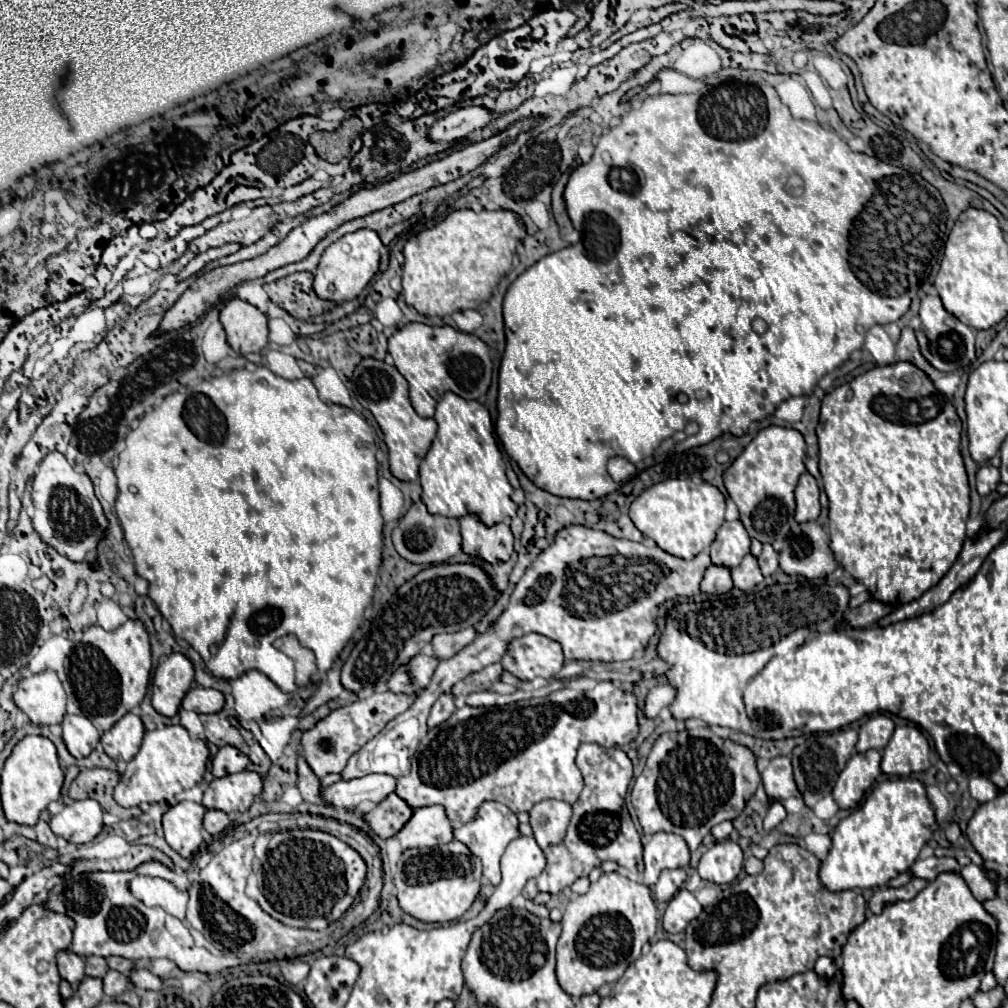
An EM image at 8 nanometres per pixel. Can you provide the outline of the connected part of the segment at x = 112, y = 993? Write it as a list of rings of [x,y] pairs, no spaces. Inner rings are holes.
[[[108,971],[104,977],[104,993],[108,997],[118,997],[126,989],[130,989],[132,983],[128,983],[128,977],[118,973],[118,971]]]

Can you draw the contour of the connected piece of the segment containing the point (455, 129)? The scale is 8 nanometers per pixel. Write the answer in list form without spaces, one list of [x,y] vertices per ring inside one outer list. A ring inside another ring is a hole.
[[[464,107],[448,113],[442,119],[436,119],[436,123],[428,129],[428,139],[432,141],[446,141],[454,143],[458,139],[468,137],[468,133],[482,129],[488,121],[492,121],[494,115],[484,107]]]

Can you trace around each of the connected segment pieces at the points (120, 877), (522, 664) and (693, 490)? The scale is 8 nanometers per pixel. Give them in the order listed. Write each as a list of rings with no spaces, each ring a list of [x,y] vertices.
[[[118,871],[118,873],[84,873],[66,877],[64,885],[58,885],[50,891],[44,905],[50,911],[66,913],[76,921],[72,951],[80,957],[100,955],[100,957],[126,957],[126,959],[156,959],[166,957],[174,961],[182,971],[202,971],[202,973],[220,973],[222,969],[234,967],[226,957],[214,957],[210,951],[196,947],[190,931],[182,921],[168,915],[162,907],[146,907],[138,901],[130,889],[130,879],[136,877],[136,871]]]
[[[528,633],[514,639],[502,657],[502,667],[522,681],[536,677],[556,677],[564,667],[560,643],[540,633]]]
[[[668,479],[658,485],[652,485],[650,489],[646,489],[642,495],[634,499],[634,503],[630,505],[630,519],[644,537],[654,539],[656,545],[666,553],[680,559],[694,559],[700,551],[708,549],[710,543],[714,541],[718,527],[724,523],[724,509],[726,509],[724,495],[714,485],[692,483],[690,479]]]

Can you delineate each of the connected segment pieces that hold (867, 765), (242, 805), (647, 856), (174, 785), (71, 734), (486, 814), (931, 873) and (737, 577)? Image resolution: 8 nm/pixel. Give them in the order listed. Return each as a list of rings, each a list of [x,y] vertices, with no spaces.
[[[870,749],[866,753],[854,753],[832,789],[838,807],[856,809],[878,775],[880,775],[880,751]]]
[[[240,771],[214,779],[204,791],[204,807],[220,809],[226,813],[246,811],[262,793],[262,775],[252,771]]]
[[[654,833],[644,845],[644,877],[642,883],[652,887],[658,881],[662,869],[682,869],[690,863],[688,845],[680,835],[674,833]]]
[[[182,725],[146,731],[138,755],[128,763],[120,783],[114,789],[114,799],[122,807],[138,807],[140,803],[174,803],[176,795],[192,789],[204,779],[208,763],[208,747],[200,739],[192,739]]]
[[[66,715],[62,721],[62,729],[64,729],[62,735],[64,743],[76,759],[88,757],[100,741],[98,729],[84,715]]]
[[[488,801],[478,809],[478,817],[466,825],[456,825],[454,827],[454,837],[458,841],[462,841],[474,855],[478,855],[482,859],[482,867],[484,867],[484,877],[492,883],[498,885],[500,883],[500,857],[504,853],[504,849],[508,847],[508,843],[516,837],[520,837],[518,831],[518,819],[516,815],[502,803],[496,801]]]
[[[926,857],[926,859],[918,859],[912,867],[910,873],[912,877],[922,877],[926,881],[934,881],[938,873],[942,871],[960,871],[960,865],[954,857]]]
[[[746,555],[742,563],[730,571],[730,575],[734,581],[734,589],[740,589],[740,591],[752,591],[762,581],[758,561],[752,555]]]

